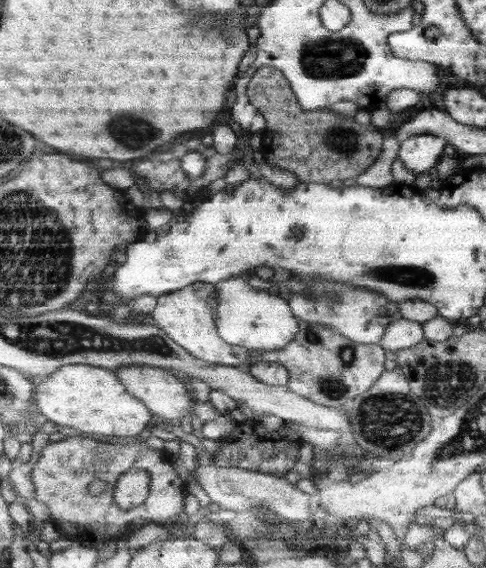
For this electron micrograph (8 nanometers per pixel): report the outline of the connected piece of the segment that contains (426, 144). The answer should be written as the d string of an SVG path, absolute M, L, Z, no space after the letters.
M420 134L412 136L402 143L399 160L410 169L414 175L420 176L434 166L438 168L448 146L448 141L440 136Z

